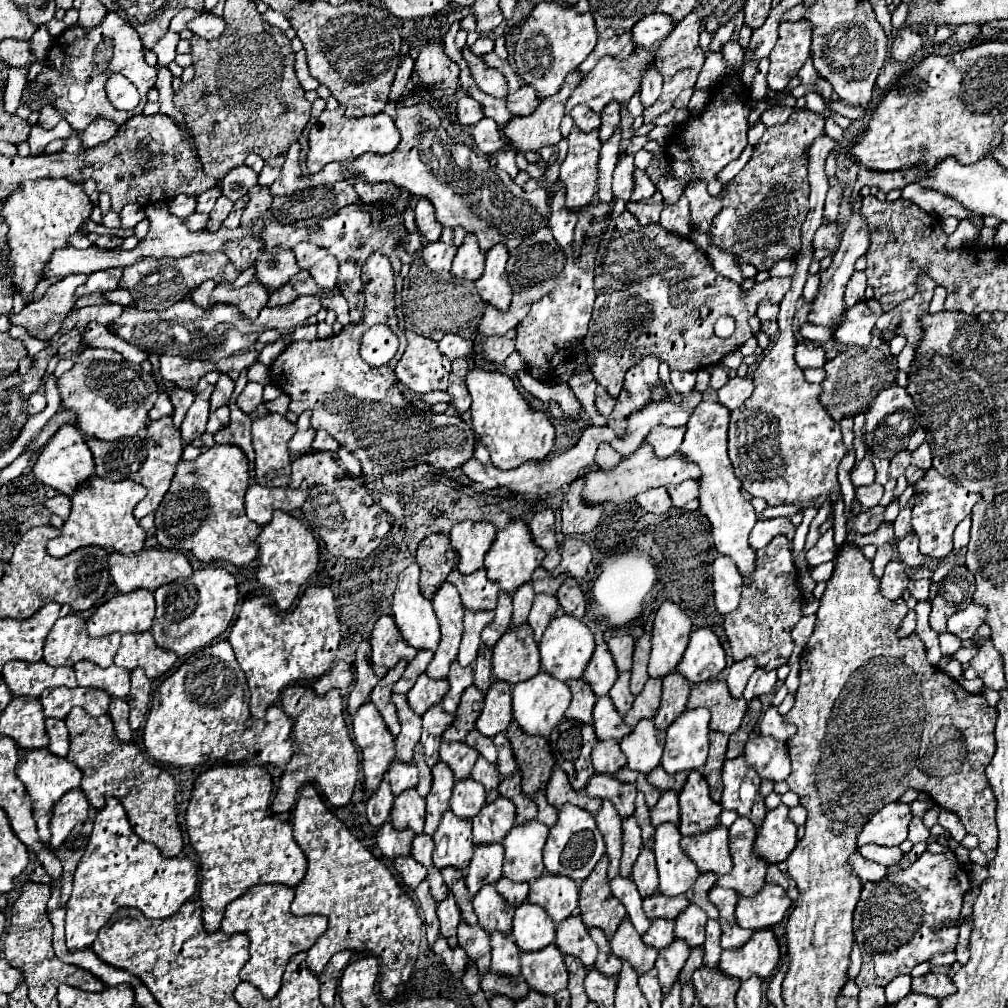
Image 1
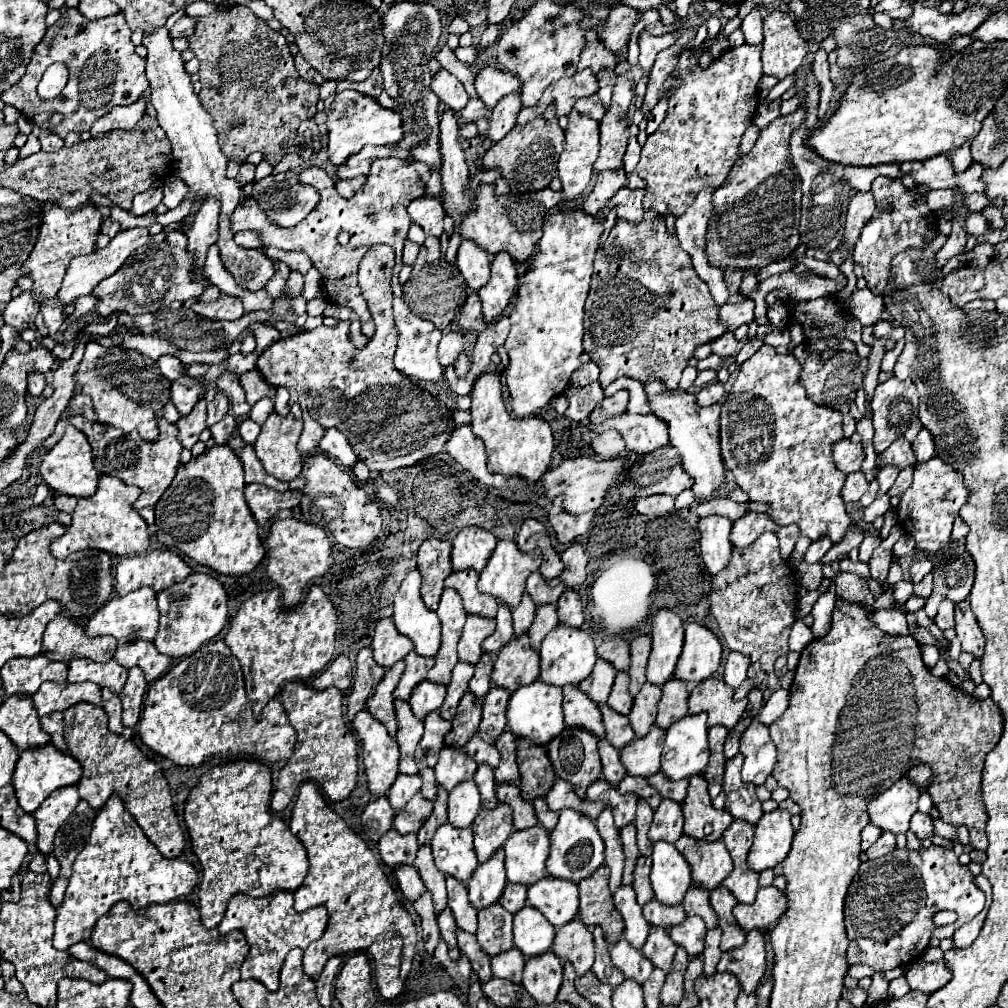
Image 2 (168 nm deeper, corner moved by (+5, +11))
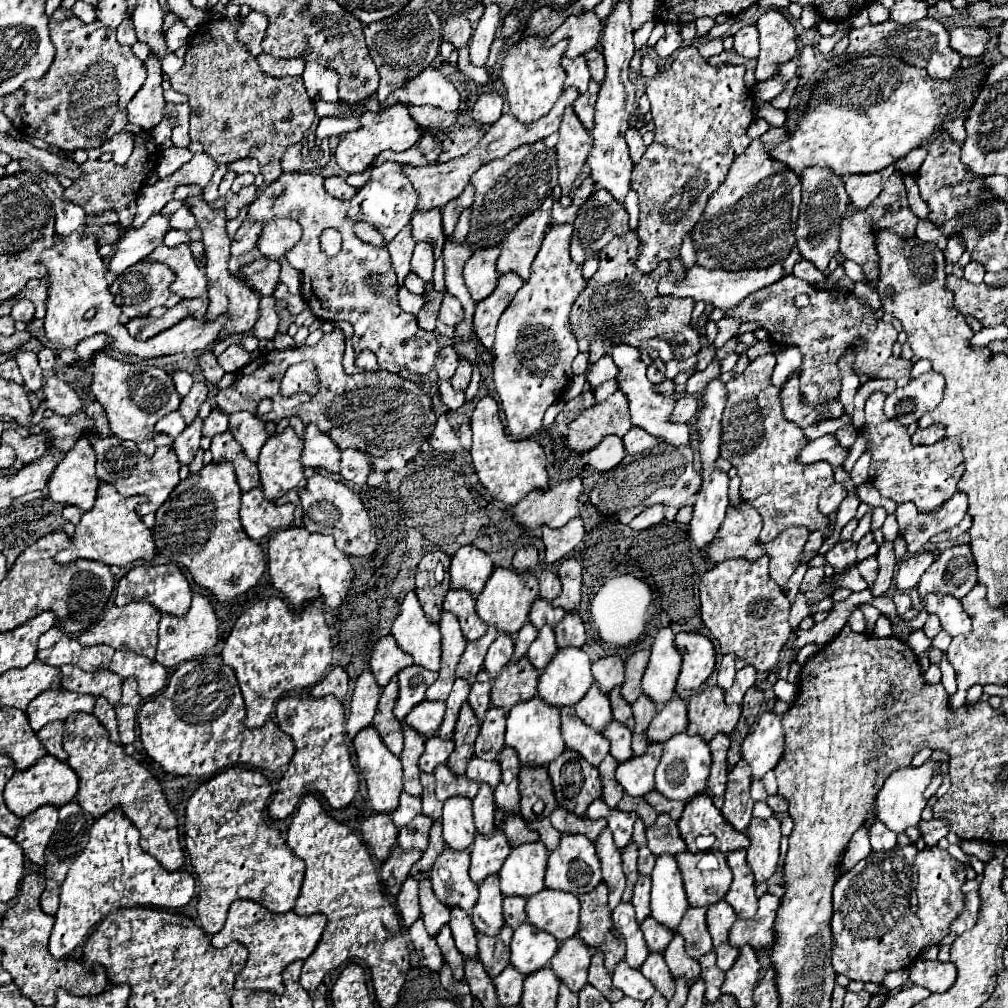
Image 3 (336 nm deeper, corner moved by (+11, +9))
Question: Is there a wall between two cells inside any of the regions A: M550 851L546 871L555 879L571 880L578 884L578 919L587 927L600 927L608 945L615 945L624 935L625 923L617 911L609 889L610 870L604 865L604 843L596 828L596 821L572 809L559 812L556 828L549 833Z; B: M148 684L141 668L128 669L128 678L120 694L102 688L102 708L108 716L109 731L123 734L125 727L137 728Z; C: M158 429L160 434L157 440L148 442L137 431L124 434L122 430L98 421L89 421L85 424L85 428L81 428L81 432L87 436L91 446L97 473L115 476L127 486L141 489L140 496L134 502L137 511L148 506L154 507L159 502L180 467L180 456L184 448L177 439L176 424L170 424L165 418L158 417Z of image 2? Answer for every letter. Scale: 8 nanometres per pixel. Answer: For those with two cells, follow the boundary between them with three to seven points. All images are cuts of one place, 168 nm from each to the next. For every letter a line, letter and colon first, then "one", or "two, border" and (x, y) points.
A: two, border (603, 865), (588, 878), (581, 879), (577, 883)
B: two, border (118, 694), (121, 703), (121, 721), (125, 726)
C: one

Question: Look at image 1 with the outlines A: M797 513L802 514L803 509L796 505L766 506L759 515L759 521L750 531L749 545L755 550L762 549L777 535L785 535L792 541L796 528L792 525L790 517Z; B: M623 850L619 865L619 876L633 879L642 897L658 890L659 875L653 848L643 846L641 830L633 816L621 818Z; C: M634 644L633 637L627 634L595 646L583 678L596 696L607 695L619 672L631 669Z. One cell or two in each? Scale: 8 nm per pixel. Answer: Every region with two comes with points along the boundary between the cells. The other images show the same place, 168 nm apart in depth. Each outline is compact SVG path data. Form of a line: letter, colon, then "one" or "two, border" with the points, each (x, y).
A: two, border (789, 518), (785, 516), (764, 517), (759, 520)
B: two, border (643, 846), (638, 851), (633, 862), (631, 875)
C: two, border (607, 642), (607, 648), (613, 663), (619, 671)

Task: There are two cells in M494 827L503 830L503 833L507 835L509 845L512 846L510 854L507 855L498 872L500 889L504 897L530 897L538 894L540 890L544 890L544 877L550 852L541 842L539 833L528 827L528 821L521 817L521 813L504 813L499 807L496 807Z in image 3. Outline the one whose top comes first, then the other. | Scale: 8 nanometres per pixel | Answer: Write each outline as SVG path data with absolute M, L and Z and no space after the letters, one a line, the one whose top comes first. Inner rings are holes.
M496 807L494 827L503 830L512 847L540 840L539 833L528 827L528 821L521 817L521 813L504 813L499 807Z
M541 839L512 847L498 872L504 897L530 897L544 890L549 853Z

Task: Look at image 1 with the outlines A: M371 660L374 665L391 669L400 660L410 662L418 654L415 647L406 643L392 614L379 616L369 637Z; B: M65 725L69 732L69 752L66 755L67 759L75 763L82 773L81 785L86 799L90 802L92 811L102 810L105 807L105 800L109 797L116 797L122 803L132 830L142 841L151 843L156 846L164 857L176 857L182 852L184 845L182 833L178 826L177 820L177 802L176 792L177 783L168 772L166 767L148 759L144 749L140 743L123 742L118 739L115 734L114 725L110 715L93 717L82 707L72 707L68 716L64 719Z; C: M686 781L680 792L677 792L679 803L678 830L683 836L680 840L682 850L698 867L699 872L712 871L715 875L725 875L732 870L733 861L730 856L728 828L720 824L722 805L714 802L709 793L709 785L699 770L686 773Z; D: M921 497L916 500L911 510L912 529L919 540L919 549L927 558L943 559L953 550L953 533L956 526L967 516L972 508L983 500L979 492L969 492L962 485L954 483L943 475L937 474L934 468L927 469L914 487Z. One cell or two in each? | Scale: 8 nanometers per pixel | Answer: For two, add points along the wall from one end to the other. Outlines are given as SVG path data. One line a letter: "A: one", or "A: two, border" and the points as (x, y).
A: one
B: one
C: two, border (719, 824), (707, 830), (683, 836)
D: one

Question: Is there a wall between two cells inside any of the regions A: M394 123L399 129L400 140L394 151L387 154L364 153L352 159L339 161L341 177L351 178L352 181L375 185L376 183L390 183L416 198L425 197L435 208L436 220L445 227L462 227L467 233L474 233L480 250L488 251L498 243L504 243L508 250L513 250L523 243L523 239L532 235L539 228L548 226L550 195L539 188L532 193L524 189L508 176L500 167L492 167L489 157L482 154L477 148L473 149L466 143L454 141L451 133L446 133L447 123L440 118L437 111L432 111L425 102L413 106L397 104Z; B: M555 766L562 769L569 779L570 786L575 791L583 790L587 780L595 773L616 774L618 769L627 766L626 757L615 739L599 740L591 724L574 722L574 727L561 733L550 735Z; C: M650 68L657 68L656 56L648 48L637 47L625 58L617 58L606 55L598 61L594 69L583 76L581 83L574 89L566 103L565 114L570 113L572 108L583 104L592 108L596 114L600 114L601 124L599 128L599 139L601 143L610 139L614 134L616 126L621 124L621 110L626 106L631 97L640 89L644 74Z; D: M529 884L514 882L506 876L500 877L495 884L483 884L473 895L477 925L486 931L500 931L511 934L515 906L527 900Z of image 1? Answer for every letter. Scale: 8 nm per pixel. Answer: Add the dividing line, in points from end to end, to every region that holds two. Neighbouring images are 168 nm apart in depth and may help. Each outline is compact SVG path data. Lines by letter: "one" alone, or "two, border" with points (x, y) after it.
A: one
B: two, border (599, 740), (590, 751), (590, 759), (595, 772)
C: two, border (621, 107), (615, 101), (611, 101), (600, 114)
D: two, border (495, 884), (495, 888), (499, 893), (514, 906)

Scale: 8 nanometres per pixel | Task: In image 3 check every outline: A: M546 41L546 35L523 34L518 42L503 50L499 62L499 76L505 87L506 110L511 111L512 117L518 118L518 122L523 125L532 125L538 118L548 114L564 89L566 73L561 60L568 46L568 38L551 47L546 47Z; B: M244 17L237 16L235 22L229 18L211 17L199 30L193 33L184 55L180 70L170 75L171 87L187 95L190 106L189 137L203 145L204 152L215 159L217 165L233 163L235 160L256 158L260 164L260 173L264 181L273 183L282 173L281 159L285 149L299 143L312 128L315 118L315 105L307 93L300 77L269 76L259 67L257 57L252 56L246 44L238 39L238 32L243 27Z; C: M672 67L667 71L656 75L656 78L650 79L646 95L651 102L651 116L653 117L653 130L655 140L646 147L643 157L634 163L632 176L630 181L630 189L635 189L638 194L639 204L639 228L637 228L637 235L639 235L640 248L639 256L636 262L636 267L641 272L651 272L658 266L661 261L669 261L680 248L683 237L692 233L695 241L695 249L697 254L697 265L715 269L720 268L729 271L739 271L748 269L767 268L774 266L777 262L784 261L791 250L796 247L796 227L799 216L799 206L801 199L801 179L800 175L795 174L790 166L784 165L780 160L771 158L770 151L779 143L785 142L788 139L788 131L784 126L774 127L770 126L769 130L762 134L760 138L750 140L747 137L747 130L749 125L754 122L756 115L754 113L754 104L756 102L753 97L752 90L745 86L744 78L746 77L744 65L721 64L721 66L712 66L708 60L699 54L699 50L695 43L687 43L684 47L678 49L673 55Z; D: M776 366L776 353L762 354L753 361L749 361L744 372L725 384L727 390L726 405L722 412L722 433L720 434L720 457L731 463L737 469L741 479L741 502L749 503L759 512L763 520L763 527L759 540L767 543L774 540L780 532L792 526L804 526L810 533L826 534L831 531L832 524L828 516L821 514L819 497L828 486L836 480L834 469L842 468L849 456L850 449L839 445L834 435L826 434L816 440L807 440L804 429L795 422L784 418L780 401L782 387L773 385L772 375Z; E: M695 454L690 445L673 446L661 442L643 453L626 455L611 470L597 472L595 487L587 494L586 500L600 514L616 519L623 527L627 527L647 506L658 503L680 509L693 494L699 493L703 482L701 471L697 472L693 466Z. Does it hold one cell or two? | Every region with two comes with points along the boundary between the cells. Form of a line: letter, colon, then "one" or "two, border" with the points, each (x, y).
A: one
B: one
C: two, border (752, 141), (733, 160), (724, 179), (710, 194), (706, 205), (694, 224), (692, 232)
D: two, border (809, 440), (798, 452), (797, 459), (802, 464), (823, 460), (833, 469)
E: one

